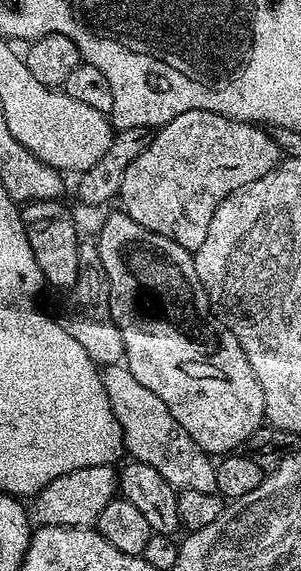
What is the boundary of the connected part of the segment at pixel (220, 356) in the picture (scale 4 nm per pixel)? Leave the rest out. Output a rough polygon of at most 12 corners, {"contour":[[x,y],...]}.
{"contour":[[125,210],[96,243],[126,369],[233,453],[264,390],[191,249]]}

